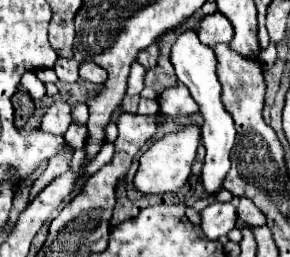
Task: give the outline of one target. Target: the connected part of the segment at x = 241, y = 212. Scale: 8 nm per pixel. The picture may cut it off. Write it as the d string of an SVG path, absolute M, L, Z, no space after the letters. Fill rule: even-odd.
M240 198L240 200L238 200L236 212L238 212L238 218L240 218L244 224L248 224L248 226L264 226L264 224L266 224L264 214L262 214L262 212L252 204L252 200L248 200L248 198Z

